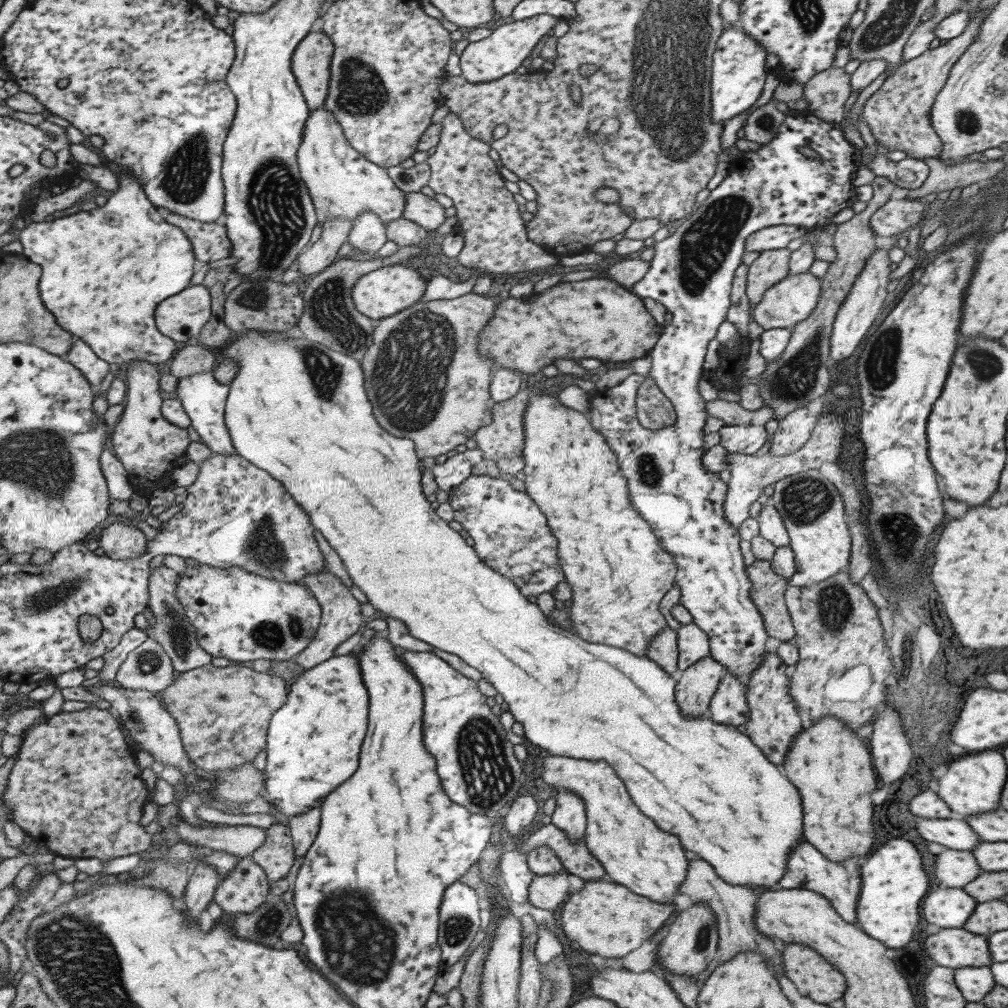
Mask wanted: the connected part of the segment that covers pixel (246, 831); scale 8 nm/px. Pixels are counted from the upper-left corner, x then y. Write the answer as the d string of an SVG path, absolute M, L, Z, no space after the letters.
M183 819L173 825L181 839L237 857L249 856L265 839L265 828L251 825L195 827Z

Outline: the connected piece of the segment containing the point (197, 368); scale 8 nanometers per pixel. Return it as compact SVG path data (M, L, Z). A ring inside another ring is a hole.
M190 344L182 347L169 364L169 373L175 378L213 370L213 354L201 346Z

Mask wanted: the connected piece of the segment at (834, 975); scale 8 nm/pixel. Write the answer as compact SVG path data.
M787 943L781 951L782 970L797 992L817 1004L829 1005L841 999L845 979L815 950L799 943Z

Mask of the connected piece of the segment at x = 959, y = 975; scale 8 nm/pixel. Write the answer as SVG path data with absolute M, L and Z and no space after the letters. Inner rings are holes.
M971 966L953 969L953 978L957 990L966 1002L981 1002L983 996L991 992L995 985L987 966Z

